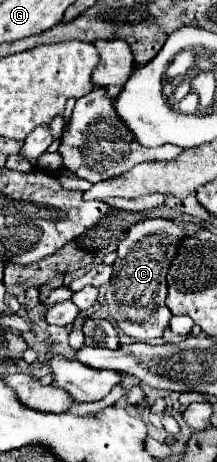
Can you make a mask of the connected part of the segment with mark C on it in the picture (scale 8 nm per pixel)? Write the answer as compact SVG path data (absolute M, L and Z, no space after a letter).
M146 218L146 220L140 220L134 226L130 226L124 240L120 240L120 244L118 244L118 250L116 250L118 258L114 262L114 278L110 280L110 286L108 286L108 292L106 292L106 306L112 314L112 318L116 320L116 324L128 336L132 336L140 342L160 338L164 328L168 326L168 322L172 318L168 306L164 304L164 300L166 300L166 274L168 274L168 268L170 268L170 264L172 264L172 260L178 252L178 246L184 238L188 238L188 232L180 224L176 224L176 220Z

